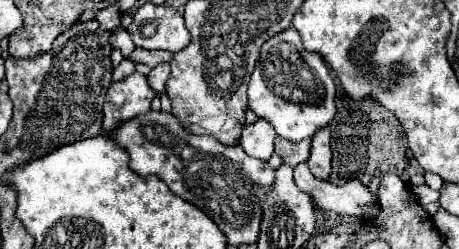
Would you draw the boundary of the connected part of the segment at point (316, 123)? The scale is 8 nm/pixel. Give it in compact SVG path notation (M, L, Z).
M287 28L271 36L261 46L261 54L247 88L249 108L259 118L271 122L281 138L287 138L291 142L313 138L313 134L329 126L337 114L335 82L329 74L327 64L319 54L307 52L301 46L303 40L295 28Z

